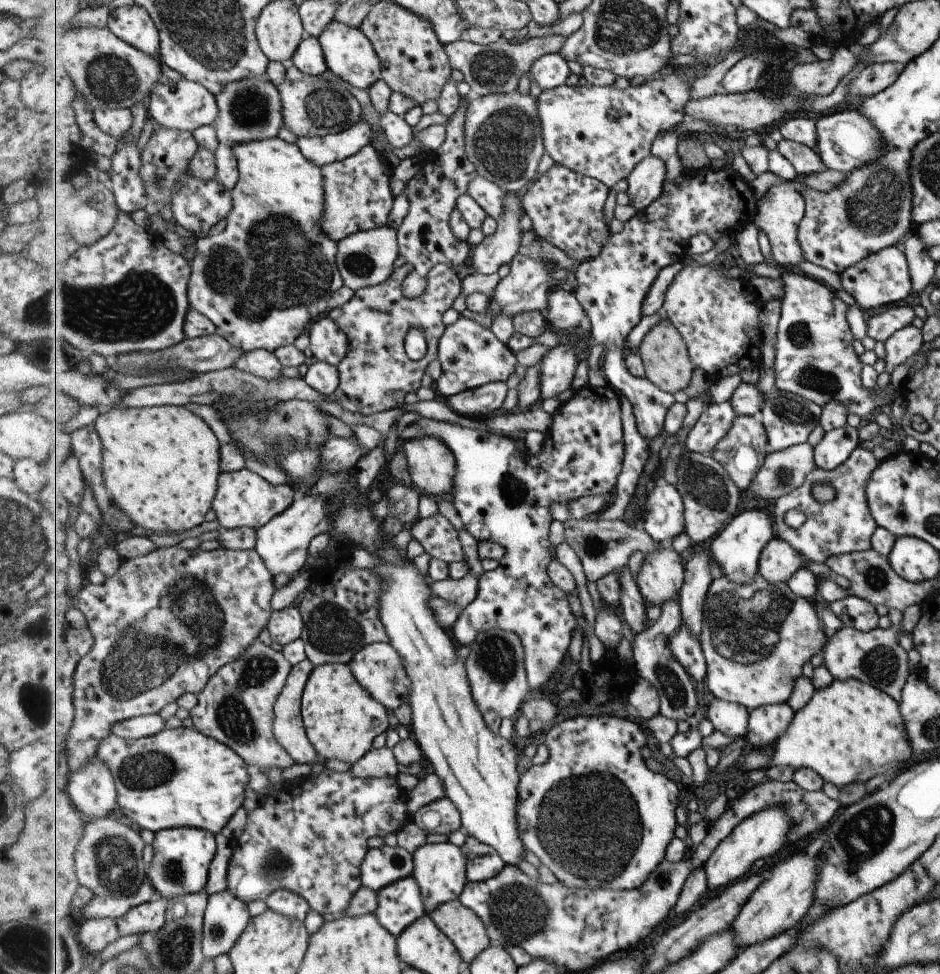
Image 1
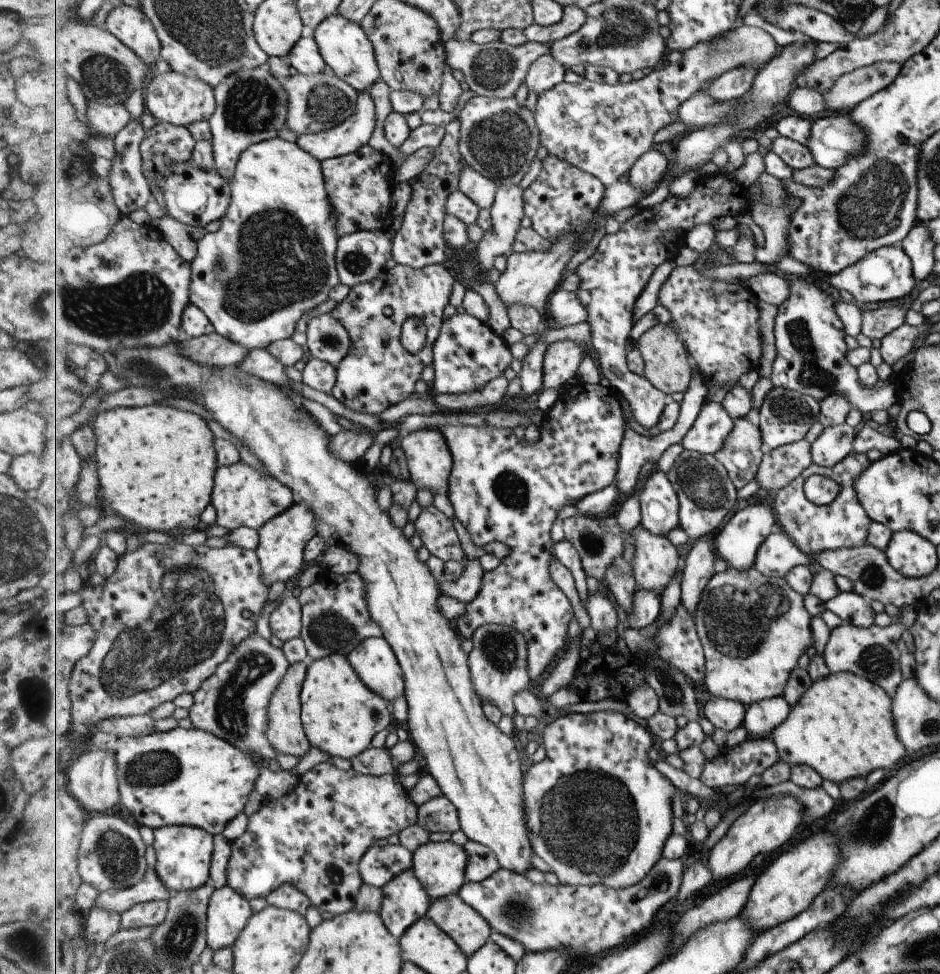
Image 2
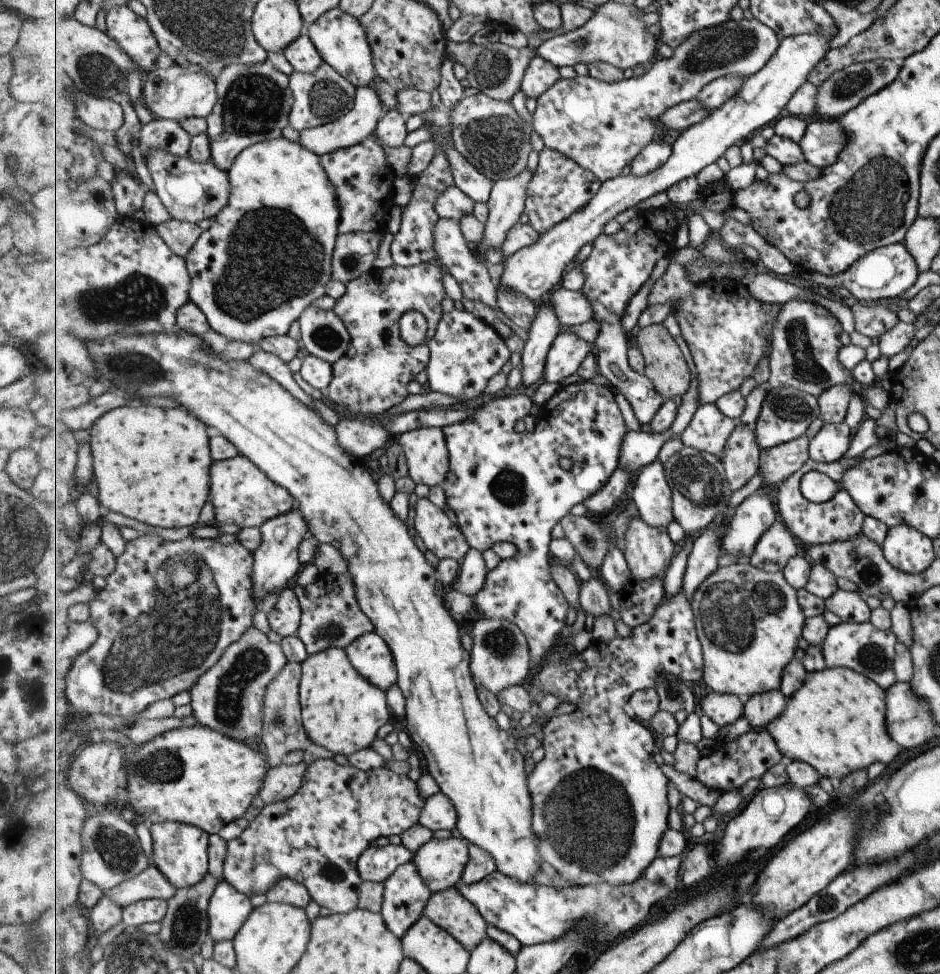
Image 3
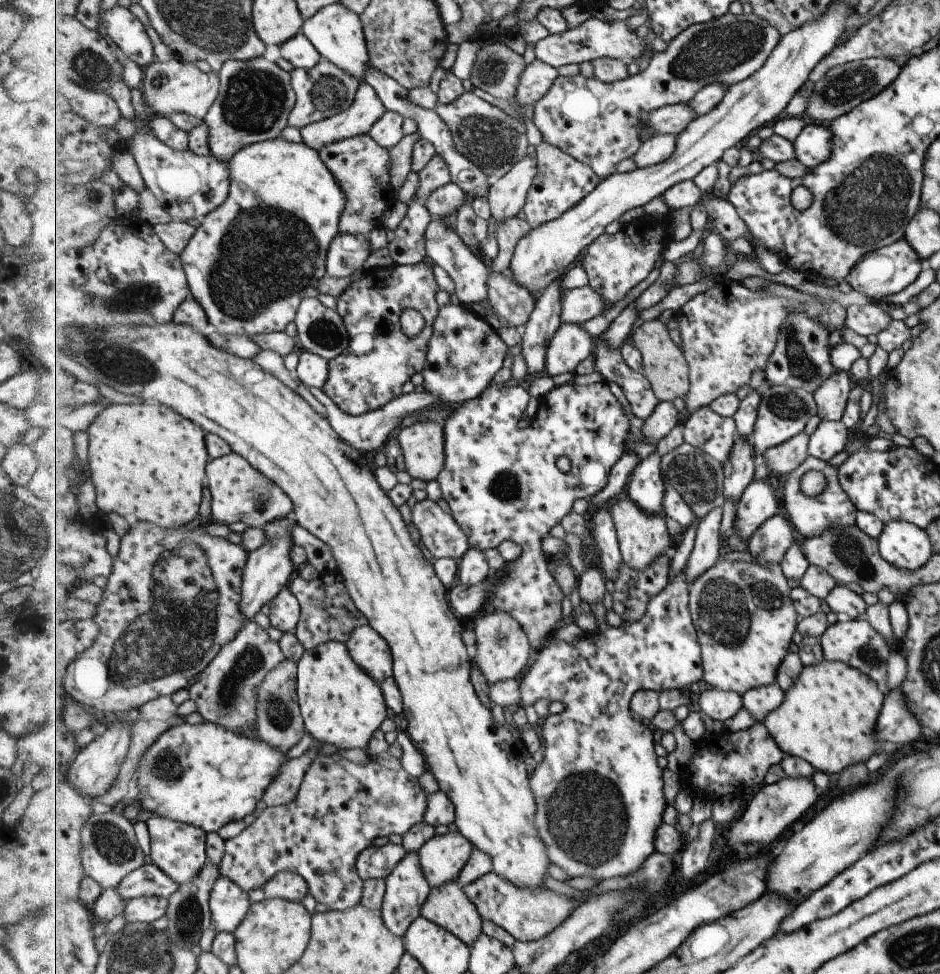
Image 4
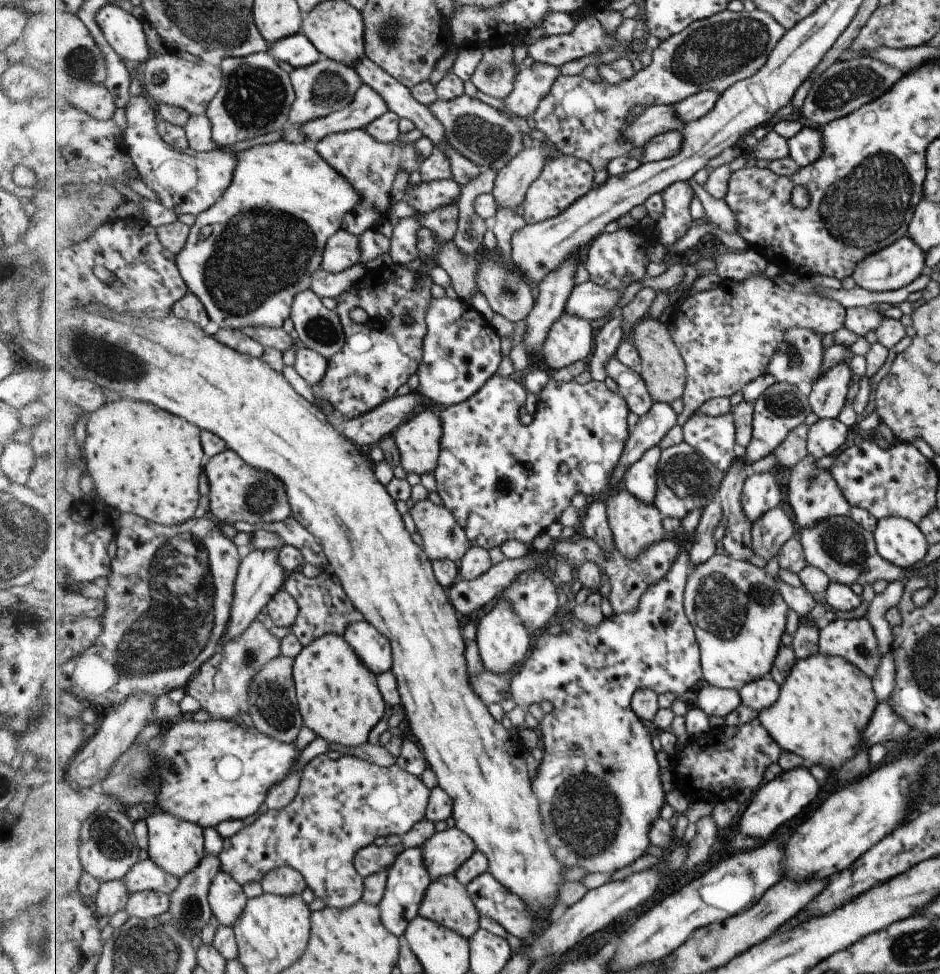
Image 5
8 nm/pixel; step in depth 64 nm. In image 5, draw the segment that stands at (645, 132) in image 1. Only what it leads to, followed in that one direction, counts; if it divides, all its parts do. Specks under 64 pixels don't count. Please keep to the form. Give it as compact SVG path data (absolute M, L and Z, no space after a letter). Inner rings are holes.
M755 8L750 12L732 12L725 10L709 19L694 22L683 32L661 41L659 46L652 51L652 61L643 67L635 77L628 82L619 85L611 85L606 81L591 82L585 76L561 76L552 92L540 102L540 106L533 116L536 129L543 132L548 139L563 155L572 155L576 158L589 162L593 169L606 170L607 164L617 157L625 157L629 150L635 146L632 141L623 141L620 136L624 135L624 130L628 127L634 115L630 111L637 104L643 107L653 105L670 106L681 103L689 99L692 95L700 94L704 91L712 91L723 95L736 83L749 79L756 75L756 72L768 63L772 52L775 50L780 40L784 38L787 28L781 26L771 14Z

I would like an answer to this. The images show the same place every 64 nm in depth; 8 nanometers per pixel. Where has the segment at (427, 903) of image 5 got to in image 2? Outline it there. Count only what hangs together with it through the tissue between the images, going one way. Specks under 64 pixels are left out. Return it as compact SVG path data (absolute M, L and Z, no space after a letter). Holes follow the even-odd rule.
M457 893L433 900L428 914L471 957L491 941L492 926Z

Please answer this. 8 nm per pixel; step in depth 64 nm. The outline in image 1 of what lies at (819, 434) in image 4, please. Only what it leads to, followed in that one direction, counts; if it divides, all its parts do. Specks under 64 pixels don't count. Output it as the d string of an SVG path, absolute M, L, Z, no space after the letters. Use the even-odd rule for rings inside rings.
M847 425L825 432L814 446L815 466L829 471L840 466L858 446L861 431Z

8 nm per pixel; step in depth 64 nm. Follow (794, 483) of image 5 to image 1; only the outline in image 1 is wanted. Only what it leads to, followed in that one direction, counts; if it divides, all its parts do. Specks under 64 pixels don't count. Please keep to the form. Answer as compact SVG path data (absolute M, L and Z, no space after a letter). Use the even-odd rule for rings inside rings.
M857 446L847 456L847 459L835 469L825 471L815 466L800 488L789 495L781 496L775 502L774 519L777 537L793 544L801 556L807 560L807 563L824 564L832 556L848 555L854 551L871 549L869 538L877 526L868 509L864 485L868 482L873 470L878 466L878 462L872 456L871 451ZM817 482L828 483L833 486L835 490L833 500L824 504L818 504L815 500L812 500L812 487ZM789 510L804 513L806 520L800 528L787 526L785 514Z

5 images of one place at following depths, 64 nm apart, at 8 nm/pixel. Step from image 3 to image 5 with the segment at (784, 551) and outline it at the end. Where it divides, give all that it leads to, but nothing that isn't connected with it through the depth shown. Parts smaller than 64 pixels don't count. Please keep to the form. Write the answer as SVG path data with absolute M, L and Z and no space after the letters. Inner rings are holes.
M780 506L773 508L761 516L752 527L754 552L765 562L773 557L777 559L781 548L793 534L795 534L795 524L791 516Z

